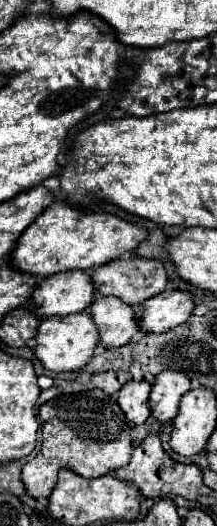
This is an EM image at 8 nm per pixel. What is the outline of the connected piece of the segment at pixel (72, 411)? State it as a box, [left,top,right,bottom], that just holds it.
[23,390,133,498]

